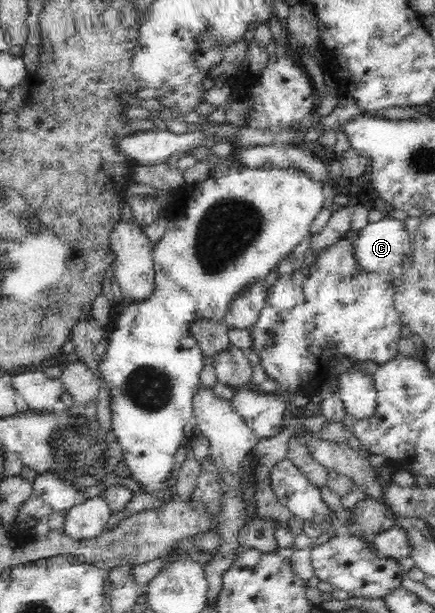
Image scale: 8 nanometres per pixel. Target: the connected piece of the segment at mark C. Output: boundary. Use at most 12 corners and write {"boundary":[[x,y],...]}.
{"boundary":[[389,213],[353,242],[359,271],[390,272],[413,253],[405,220]]}

